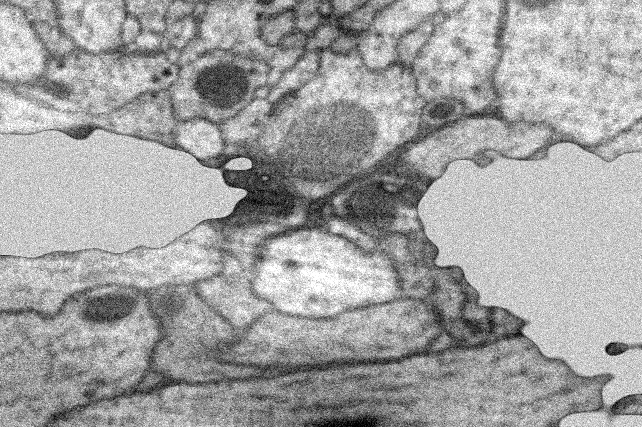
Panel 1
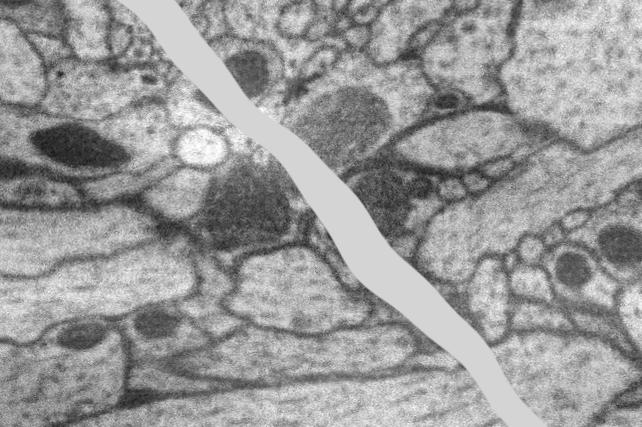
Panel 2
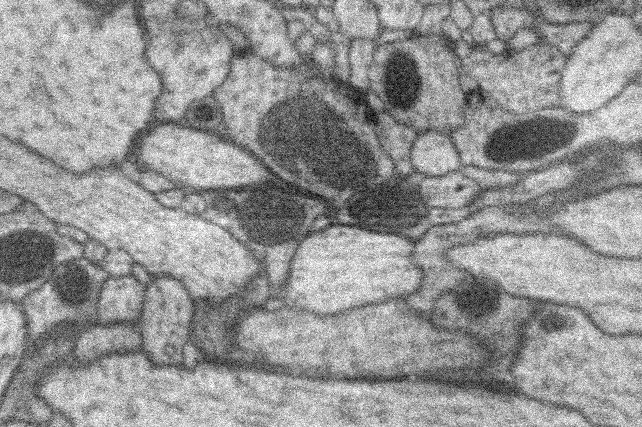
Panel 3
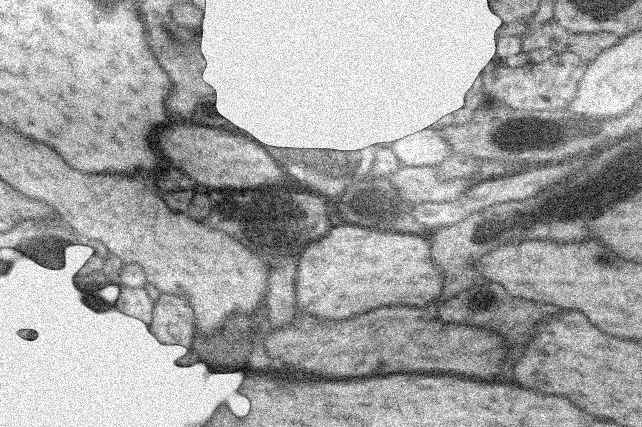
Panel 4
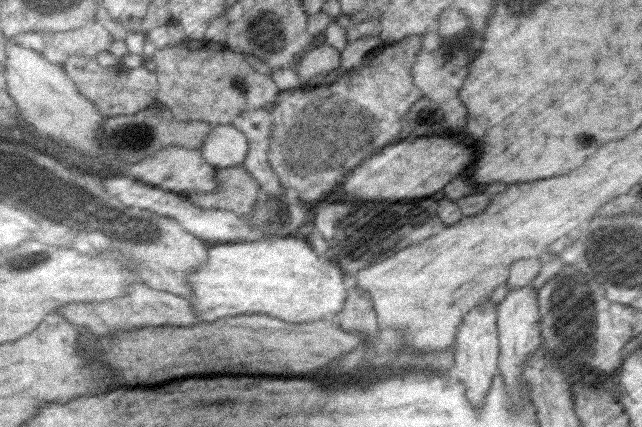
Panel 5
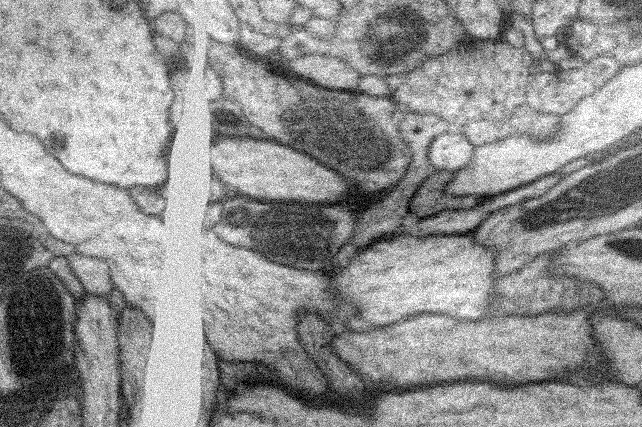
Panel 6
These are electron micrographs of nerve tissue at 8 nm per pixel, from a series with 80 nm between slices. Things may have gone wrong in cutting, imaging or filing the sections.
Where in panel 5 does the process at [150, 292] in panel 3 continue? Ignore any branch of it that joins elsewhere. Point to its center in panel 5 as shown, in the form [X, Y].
[475, 346]

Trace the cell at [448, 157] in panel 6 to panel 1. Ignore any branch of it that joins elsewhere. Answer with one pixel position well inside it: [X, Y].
[200, 139]

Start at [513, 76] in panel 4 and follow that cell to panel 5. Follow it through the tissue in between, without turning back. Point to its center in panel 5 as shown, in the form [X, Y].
[122, 90]

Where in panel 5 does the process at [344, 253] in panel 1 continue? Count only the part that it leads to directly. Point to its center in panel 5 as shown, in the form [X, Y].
[281, 278]

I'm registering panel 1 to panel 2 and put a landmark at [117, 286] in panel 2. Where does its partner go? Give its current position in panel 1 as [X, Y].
[131, 259]

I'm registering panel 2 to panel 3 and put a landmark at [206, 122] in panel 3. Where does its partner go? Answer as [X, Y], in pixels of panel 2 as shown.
[439, 110]

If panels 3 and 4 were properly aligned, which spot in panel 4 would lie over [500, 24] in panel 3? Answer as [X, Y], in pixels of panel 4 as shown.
[522, 37]

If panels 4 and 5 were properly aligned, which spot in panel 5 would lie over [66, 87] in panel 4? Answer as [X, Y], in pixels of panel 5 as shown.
[567, 94]

